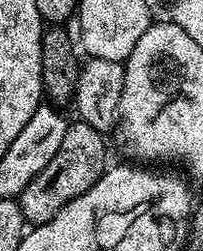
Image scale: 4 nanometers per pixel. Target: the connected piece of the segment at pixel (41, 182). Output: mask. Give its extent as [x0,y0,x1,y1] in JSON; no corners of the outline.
[17,121,109,225]

